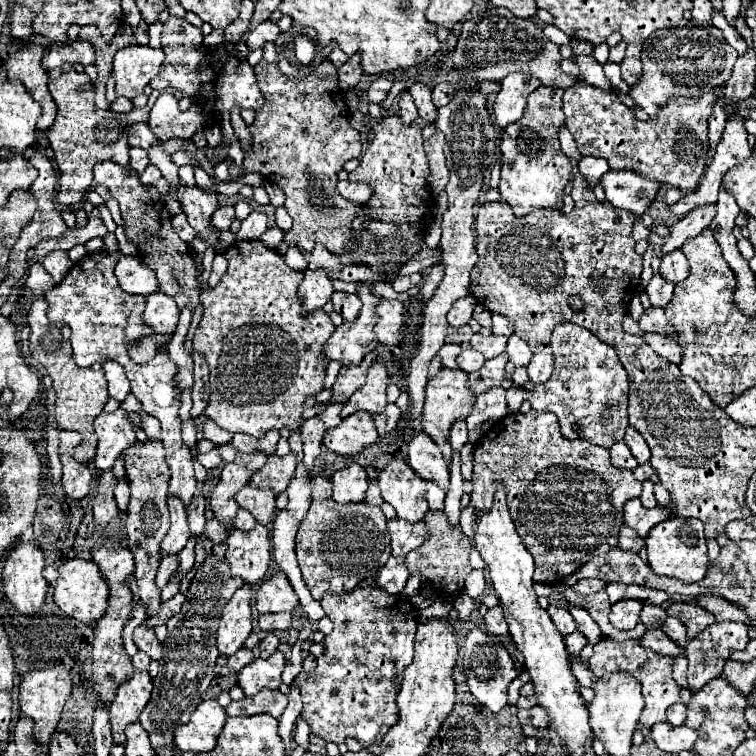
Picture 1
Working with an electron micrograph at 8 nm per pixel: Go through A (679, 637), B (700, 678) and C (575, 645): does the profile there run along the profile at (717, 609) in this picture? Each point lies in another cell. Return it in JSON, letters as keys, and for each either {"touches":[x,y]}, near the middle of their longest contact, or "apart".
{"A":"apart","B":{"touches":[734,621]},"C":"apart"}

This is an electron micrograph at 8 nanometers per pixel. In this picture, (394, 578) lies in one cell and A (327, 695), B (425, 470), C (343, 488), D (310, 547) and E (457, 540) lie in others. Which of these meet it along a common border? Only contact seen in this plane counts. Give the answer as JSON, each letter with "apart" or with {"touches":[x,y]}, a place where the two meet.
{"A":{"touches":[388,593]},"B":"apart","C":"apart","D":{"touches":[382,566]},"E":{"touches":[405,567]}}

